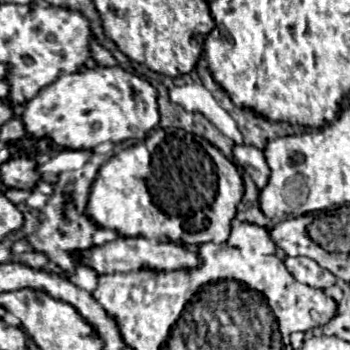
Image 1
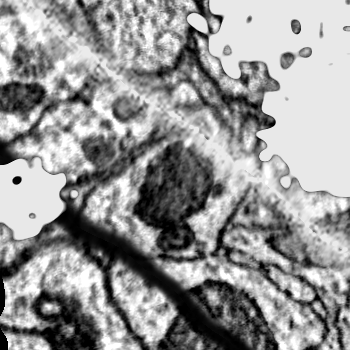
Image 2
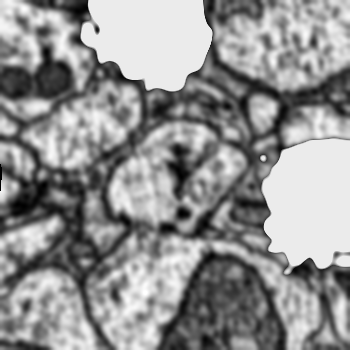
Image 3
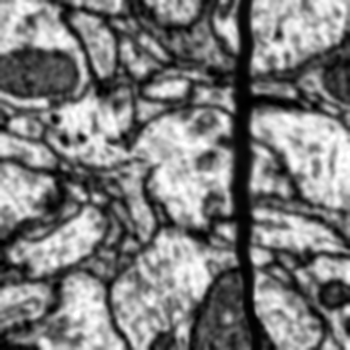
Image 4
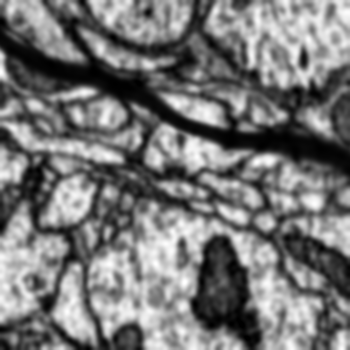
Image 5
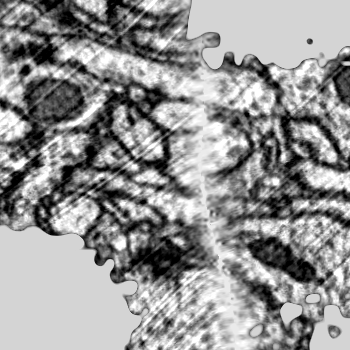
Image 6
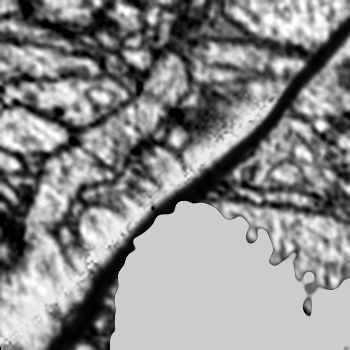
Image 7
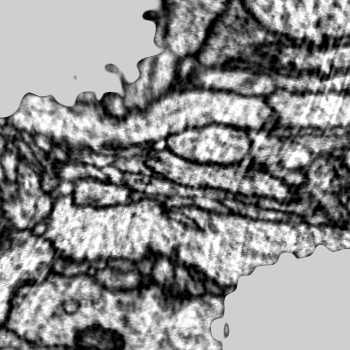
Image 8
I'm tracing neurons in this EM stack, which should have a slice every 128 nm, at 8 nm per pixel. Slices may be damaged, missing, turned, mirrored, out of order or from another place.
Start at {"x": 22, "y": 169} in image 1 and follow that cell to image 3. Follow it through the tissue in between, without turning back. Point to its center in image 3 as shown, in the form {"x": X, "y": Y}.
{"x": 11, "y": 156}

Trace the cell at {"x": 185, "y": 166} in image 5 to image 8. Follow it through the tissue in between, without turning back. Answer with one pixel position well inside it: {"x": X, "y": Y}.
{"x": 207, "y": 146}

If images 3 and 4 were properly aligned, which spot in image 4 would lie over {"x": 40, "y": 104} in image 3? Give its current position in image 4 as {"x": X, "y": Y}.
{"x": 31, "y": 91}

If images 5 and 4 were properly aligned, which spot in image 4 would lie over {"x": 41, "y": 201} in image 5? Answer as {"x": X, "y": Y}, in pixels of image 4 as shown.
{"x": 59, "y": 232}

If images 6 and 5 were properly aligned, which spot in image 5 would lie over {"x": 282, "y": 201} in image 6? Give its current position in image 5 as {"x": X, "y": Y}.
{"x": 304, "y": 186}

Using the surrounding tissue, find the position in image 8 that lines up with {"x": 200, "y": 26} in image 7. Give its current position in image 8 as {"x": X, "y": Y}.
{"x": 208, "y": 11}

